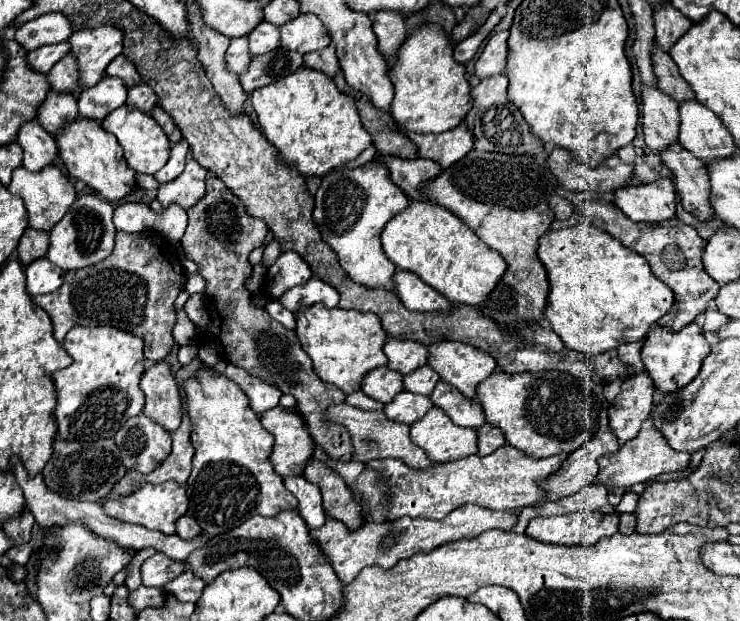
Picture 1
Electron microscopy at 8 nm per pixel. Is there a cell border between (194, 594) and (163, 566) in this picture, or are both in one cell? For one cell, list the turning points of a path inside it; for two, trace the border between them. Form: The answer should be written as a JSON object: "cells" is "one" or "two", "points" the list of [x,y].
{"cells":"two","points":[[164,587],[182,574],[187,567]]}

